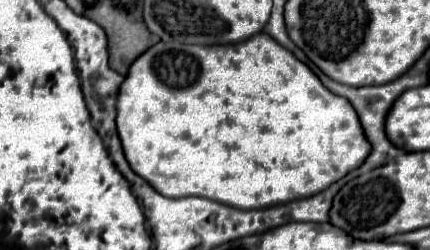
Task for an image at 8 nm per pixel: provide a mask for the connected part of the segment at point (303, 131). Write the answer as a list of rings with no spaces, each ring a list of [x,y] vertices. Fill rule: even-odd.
[[[255,33],[247,41],[231,45],[183,45],[177,41],[159,41],[157,45],[149,47],[147,53],[141,53],[141,57],[135,59],[135,63],[127,71],[127,77],[119,85],[115,121],[131,169],[147,183],[151,183],[157,189],[157,193],[165,197],[207,197],[211,201],[219,201],[237,209],[263,209],[277,203],[311,197],[327,189],[331,183],[339,181],[355,167],[359,167],[369,155],[369,145],[367,141],[363,141],[363,129],[359,129],[355,109],[351,109],[351,105],[339,95],[333,95],[329,89],[323,89],[319,77],[267,33]]]

